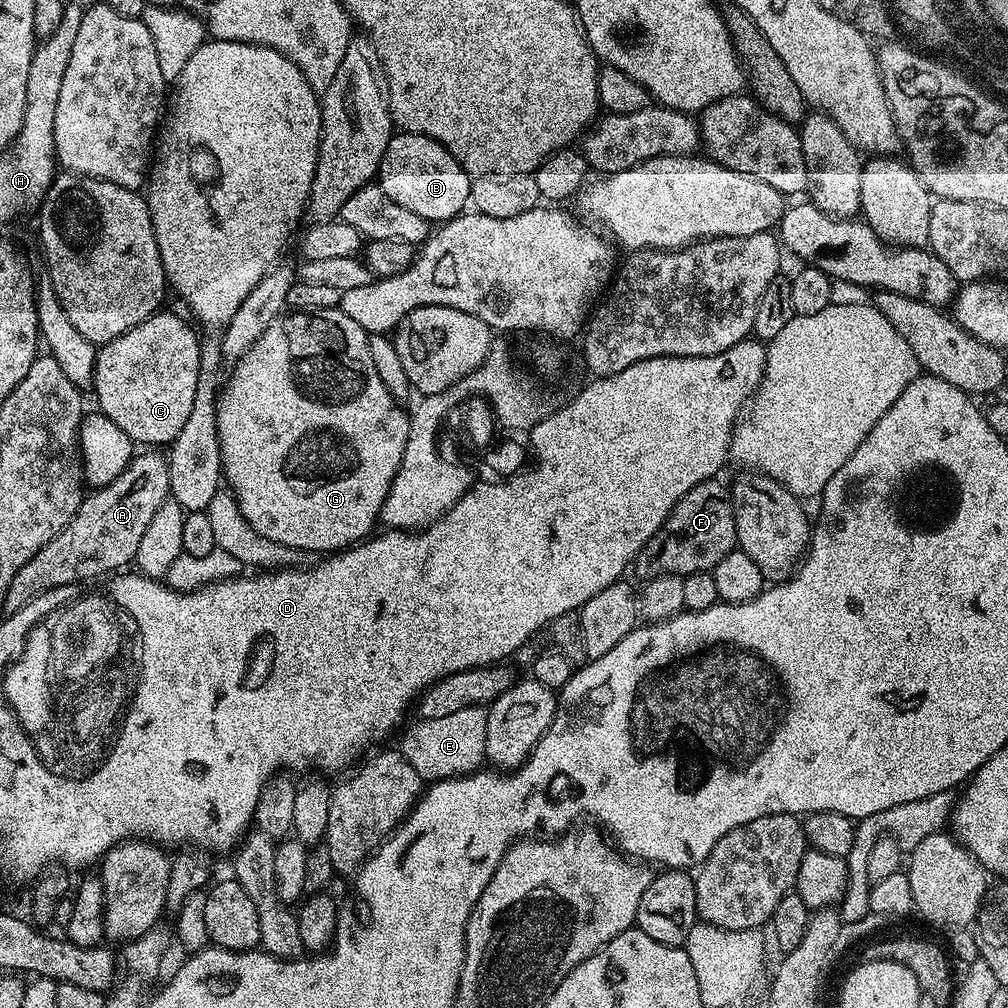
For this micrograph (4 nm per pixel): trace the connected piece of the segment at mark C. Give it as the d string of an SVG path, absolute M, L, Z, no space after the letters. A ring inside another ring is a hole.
M157 310L152 316L147 316L145 320L138 326L134 326L130 330L126 330L118 338L114 338L110 342L99 345L96 353L96 365L94 366L94 374L92 375L91 387L96 388L96 400L99 411L104 413L106 418L110 418L110 422L114 422L114 426L118 426L118 430L125 432L130 439L140 446L160 446L156 444L171 445L172 441L178 438L178 430L182 430L182 425L186 423L186 418L190 418L190 409L194 407L194 394L198 390L198 370L200 369L200 342L201 337L196 336L197 329L191 323L187 324L180 316L175 316L172 312L164 312L165 310Z

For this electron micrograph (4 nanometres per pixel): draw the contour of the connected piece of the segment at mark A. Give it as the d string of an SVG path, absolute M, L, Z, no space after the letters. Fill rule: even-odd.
M156 450L141 452L144 452L141 456L140 453L133 455L132 461L124 468L122 474L118 474L118 478L114 478L114 482L89 491L68 525L50 542L46 542L46 546L42 546L42 550L38 550L38 554L34 554L34 558L30 558L30 562L26 562L22 570L18 570L18 574L14 574L7 594L2 598L2 604L8 607L9 613L16 612L24 604L29 604L34 597L49 594L48 592L54 591L55 588L64 588L67 584L80 584L83 580L94 579L95 576L107 577L117 570L127 569L124 567L135 561L138 542L142 542L142 534L146 534L150 518L154 518L154 514L170 496L167 459L161 453L159 456L156 453L159 451Z

